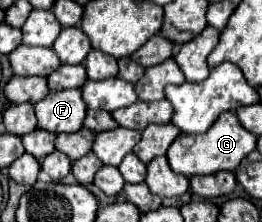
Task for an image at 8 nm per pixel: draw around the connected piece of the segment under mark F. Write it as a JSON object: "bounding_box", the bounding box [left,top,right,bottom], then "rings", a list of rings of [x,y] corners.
{"bounding_box":[35,90,87,132],"rings":[[[51,90],[35,104],[39,128],[49,132],[77,132],[83,126],[87,106],[81,90]]]}

